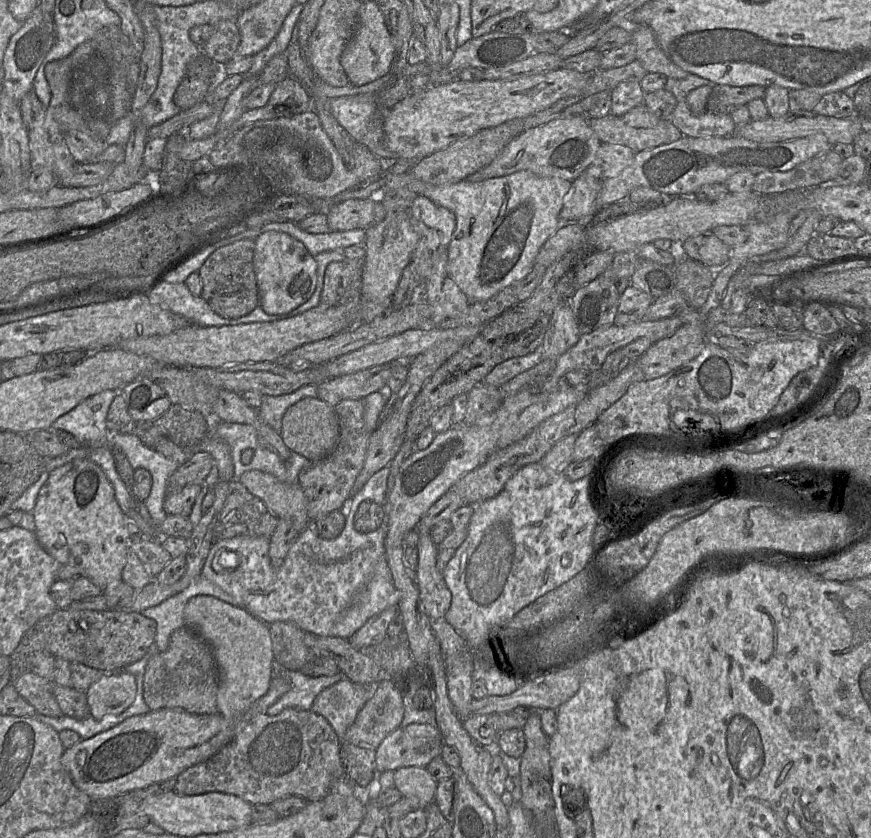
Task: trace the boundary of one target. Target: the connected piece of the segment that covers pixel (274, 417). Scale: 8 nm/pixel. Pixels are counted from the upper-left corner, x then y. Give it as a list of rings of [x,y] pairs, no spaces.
[[[316,384],[304,385],[291,393],[278,396],[262,395],[262,402],[258,408],[258,413],[265,423],[280,434],[285,411],[291,405],[306,397],[317,398]]]

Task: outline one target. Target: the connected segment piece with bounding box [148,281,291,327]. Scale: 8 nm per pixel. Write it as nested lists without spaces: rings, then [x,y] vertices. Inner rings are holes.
[[[160,283],[149,295],[149,301],[202,327],[236,326],[272,322],[289,318],[285,314],[267,314],[260,305],[251,313],[236,319],[223,318],[215,313],[201,296],[194,296],[185,283]]]

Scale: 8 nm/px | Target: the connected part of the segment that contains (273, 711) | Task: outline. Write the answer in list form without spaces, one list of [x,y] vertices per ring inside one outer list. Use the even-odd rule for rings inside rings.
[[[275,660],[273,674],[285,677],[290,682],[291,688],[267,709],[266,713],[270,716],[275,716],[286,708],[311,710],[313,701],[324,689],[344,678],[341,671],[333,676],[311,677],[300,670],[288,670]]]

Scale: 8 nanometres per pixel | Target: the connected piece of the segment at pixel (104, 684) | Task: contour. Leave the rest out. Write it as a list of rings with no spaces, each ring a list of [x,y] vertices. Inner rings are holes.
[[[122,670],[105,673],[85,691],[90,715],[95,719],[101,719],[105,715],[121,714],[133,703],[136,690],[136,679],[133,674]]]

